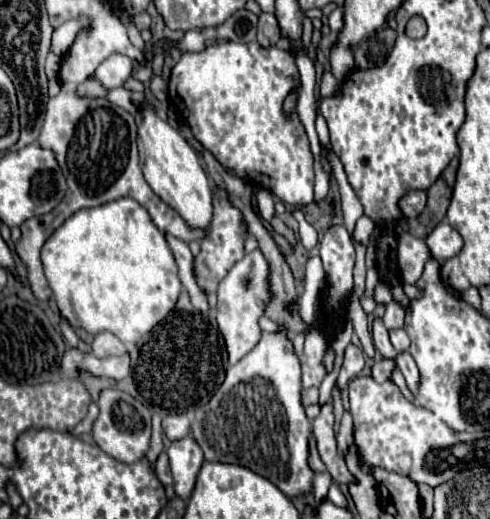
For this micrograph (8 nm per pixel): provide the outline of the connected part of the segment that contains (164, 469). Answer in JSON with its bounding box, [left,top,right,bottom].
[157,453,173,485]

